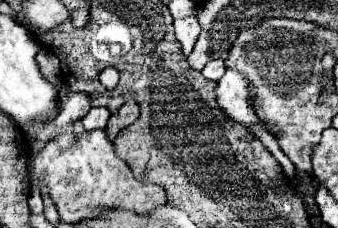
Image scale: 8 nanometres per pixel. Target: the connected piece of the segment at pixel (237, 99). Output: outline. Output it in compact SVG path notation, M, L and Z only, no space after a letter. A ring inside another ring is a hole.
M227 69L225 75L217 81L217 103L223 109L223 113L233 119L235 123L241 123L249 131L253 127L261 127L273 137L279 137L279 131L257 119L257 113L253 111L253 105L249 103L249 81L245 75L239 75L239 71Z

